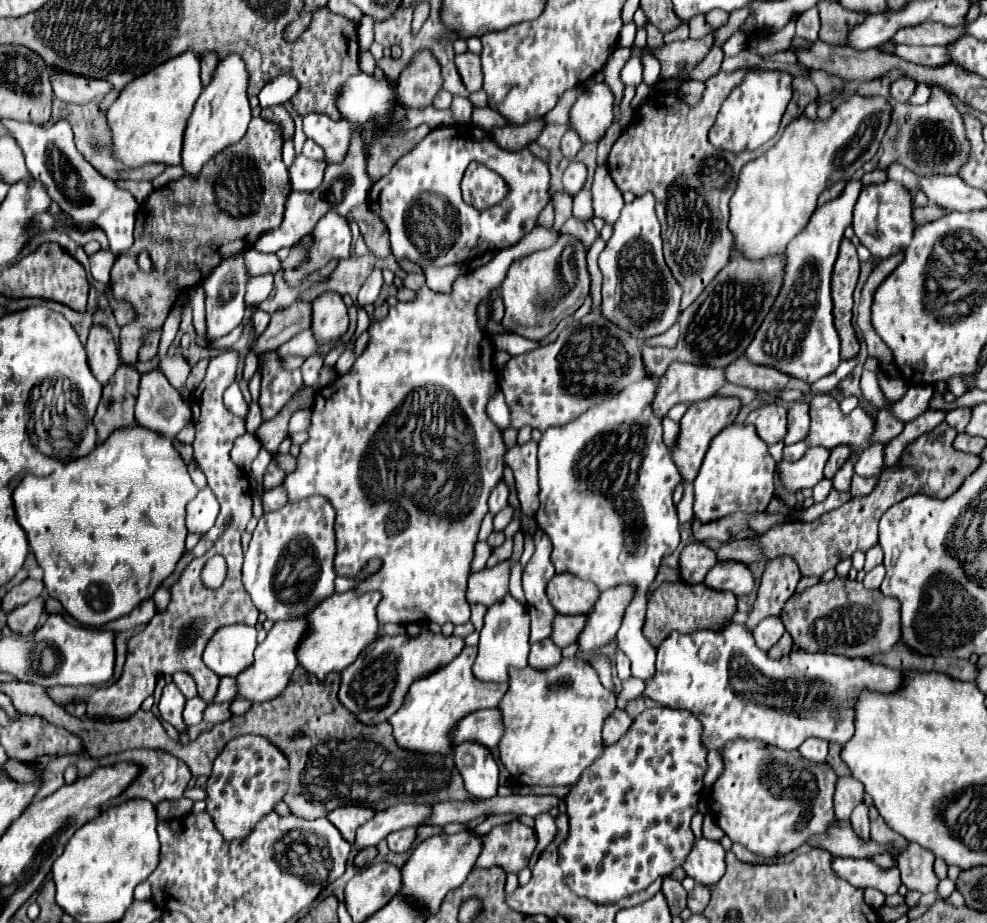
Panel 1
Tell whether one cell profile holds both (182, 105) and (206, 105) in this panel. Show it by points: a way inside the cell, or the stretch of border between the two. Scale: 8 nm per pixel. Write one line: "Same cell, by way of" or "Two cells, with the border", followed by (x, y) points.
Two cells, with the border (182, 164), (184, 132), (189, 117), (193, 112), (196, 100), (199, 98), (199, 95), (201, 94), (202, 88), (204, 86)

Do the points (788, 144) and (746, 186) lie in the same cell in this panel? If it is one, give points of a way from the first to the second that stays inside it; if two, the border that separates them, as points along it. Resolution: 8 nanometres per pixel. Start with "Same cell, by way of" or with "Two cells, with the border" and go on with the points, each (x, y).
Same cell, by way of (765, 169)

